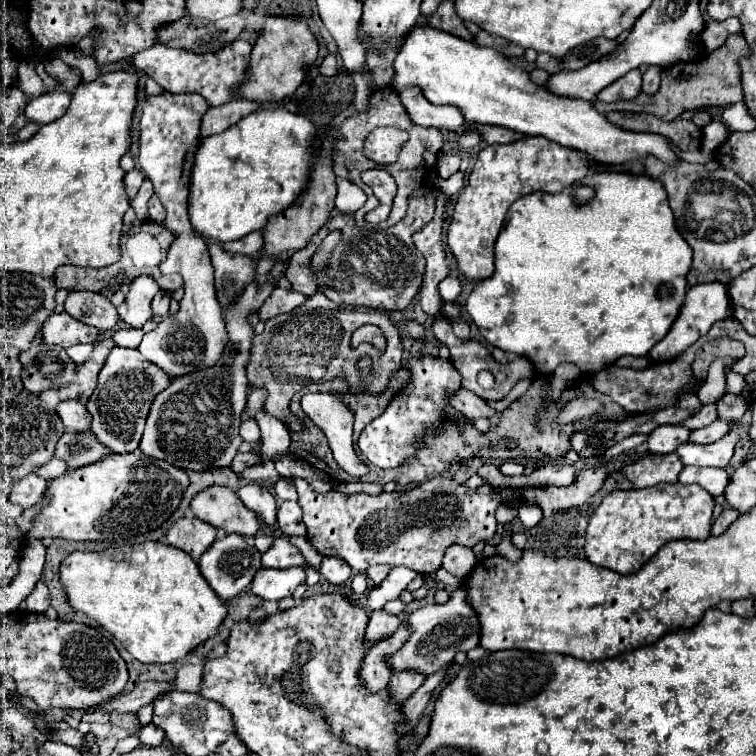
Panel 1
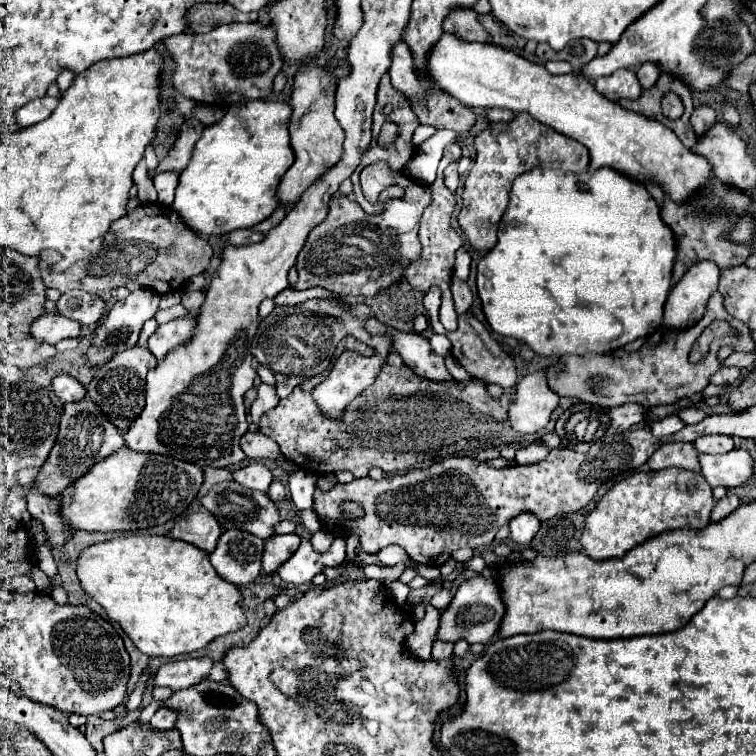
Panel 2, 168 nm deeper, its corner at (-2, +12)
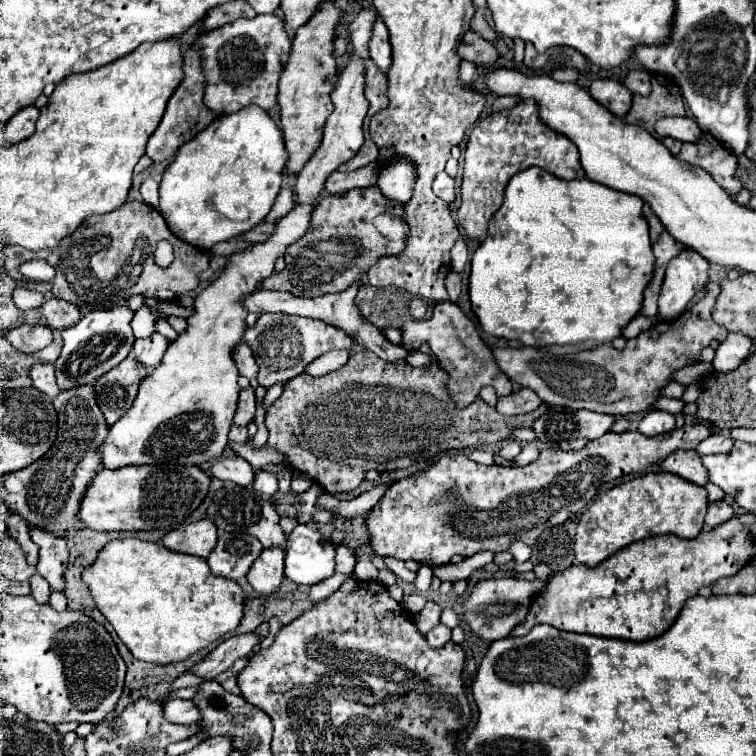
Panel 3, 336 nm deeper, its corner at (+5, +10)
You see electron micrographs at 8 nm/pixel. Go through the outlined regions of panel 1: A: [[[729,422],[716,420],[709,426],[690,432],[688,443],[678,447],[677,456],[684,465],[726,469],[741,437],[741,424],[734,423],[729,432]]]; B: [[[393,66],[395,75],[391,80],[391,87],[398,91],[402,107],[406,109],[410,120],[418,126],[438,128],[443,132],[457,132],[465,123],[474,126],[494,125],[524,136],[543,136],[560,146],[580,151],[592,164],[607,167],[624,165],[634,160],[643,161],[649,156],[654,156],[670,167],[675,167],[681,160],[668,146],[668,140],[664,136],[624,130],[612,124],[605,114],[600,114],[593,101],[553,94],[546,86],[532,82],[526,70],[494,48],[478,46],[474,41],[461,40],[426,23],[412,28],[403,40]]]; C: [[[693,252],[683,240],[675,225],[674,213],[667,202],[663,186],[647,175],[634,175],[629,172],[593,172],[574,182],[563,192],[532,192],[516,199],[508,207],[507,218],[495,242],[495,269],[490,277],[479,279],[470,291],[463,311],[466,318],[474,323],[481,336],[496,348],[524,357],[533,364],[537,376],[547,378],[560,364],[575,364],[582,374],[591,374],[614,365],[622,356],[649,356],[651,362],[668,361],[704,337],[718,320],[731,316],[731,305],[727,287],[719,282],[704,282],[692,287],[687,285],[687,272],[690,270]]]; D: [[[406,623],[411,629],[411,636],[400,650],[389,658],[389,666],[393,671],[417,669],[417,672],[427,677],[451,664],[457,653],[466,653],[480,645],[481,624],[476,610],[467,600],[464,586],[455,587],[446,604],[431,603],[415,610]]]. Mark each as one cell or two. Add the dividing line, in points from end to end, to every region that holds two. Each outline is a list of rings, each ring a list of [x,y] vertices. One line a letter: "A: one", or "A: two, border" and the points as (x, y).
A: two, border (729, 432), (709, 443), (688, 443)
B: two, border (398, 91), (411, 85), (417, 86), (431, 103), (453, 106), (461, 114), (465, 122)
C: two, border (689, 287), (685, 291), (674, 323), (649, 350), (649, 355)
D: one

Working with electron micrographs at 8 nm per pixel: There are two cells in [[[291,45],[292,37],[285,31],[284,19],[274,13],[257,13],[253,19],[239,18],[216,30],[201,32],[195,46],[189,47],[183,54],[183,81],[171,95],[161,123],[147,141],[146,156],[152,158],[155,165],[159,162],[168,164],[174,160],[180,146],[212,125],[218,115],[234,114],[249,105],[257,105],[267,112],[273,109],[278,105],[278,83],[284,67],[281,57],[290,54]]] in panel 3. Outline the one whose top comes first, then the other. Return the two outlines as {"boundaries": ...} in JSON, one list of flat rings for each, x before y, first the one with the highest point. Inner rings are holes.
{"boundaries":[[[257,13,253,19,239,18,216,30,201,32,196,38,195,48,202,58,202,71,206,75,204,104,217,116,234,114,249,105,257,105,269,112,278,105,278,83,284,67,281,57,290,54,291,45,292,37,285,31,284,19,274,13]],[[195,46,189,47,184,55,184,77,180,86,168,101,164,116,159,126,147,141,146,156,154,160,155,165,163,162,168,164,174,160,178,148,185,142,194,138,201,130,212,125,217,115,204,104,204,92,206,88,206,75,202,71,202,58,199,57]]]}

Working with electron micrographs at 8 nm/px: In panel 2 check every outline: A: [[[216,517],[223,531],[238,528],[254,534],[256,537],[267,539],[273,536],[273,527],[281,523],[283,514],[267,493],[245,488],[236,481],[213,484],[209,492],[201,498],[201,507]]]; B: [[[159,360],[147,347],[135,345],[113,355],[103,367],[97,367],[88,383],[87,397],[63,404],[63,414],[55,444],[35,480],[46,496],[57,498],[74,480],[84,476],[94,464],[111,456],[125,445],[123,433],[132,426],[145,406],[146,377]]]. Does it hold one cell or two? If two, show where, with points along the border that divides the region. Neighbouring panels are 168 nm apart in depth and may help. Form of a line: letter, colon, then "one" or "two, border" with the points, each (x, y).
A: one
B: two, border (87, 397), (95, 403), (110, 422), (123, 432)

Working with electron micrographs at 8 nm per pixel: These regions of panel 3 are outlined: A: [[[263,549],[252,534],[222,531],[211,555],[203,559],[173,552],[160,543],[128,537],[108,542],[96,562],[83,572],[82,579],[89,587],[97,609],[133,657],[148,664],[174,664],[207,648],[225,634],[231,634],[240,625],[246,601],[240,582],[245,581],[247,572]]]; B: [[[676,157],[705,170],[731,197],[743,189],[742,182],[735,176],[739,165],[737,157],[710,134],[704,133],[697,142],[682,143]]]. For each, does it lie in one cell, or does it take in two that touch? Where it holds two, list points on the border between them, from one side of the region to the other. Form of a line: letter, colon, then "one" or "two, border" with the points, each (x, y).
A: two, border (206, 559), (206, 563), (214, 573), (239, 582)
B: one

